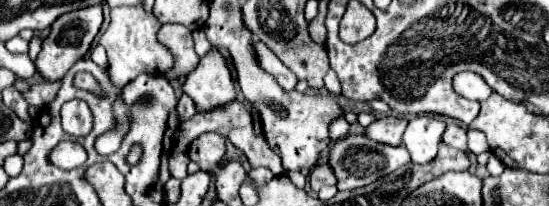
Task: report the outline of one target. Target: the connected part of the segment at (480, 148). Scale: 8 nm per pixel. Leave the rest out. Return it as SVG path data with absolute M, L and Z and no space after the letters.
M468 131L468 149L470 149L472 153L476 153L476 155L488 151L490 147L488 147L488 143L486 143L486 135L480 133L480 131Z

